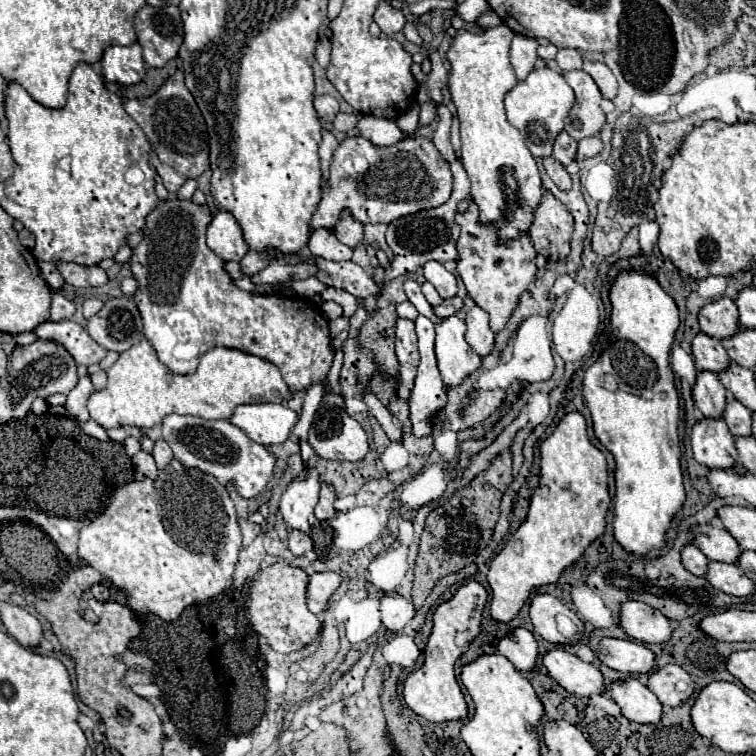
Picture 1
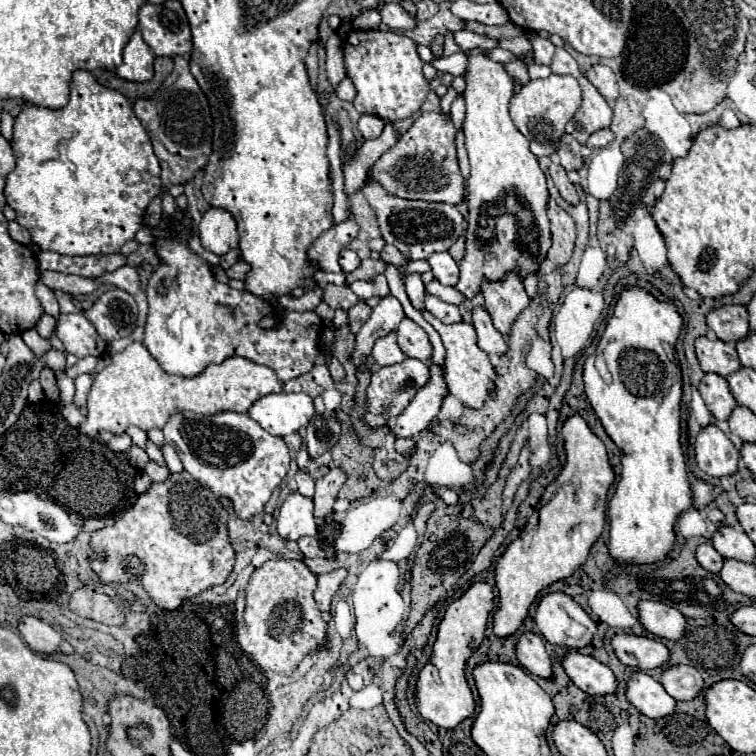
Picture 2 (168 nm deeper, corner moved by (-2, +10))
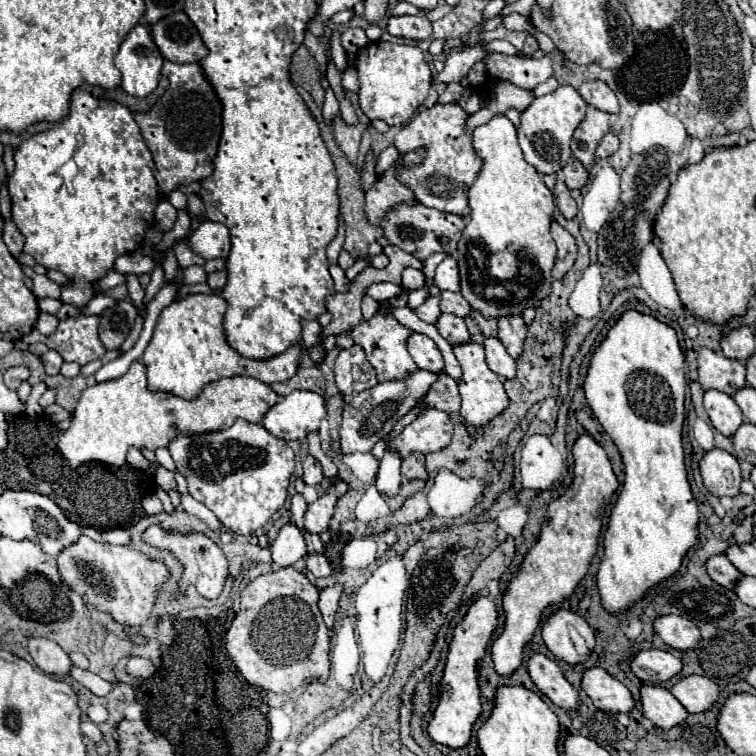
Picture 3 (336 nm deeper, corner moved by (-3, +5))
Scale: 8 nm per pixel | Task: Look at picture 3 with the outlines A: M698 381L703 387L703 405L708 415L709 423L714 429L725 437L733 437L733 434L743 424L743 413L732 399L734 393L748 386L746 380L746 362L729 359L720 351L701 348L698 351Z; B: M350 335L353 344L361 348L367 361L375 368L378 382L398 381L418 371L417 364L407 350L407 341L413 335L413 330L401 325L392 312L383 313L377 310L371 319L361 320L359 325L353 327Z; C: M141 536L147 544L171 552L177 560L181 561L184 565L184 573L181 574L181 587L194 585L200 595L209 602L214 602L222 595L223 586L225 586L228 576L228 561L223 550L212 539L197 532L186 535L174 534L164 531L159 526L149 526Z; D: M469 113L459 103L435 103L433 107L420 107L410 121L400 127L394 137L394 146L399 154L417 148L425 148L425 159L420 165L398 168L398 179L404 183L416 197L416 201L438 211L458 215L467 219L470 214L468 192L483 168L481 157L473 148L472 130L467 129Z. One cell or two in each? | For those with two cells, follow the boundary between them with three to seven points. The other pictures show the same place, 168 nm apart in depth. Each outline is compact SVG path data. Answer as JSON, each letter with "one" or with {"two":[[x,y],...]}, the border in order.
{"A":{"two":[[705,392],[708,389],[714,388],[732,397]]},"B":"one","C":"one","D":"one"}

